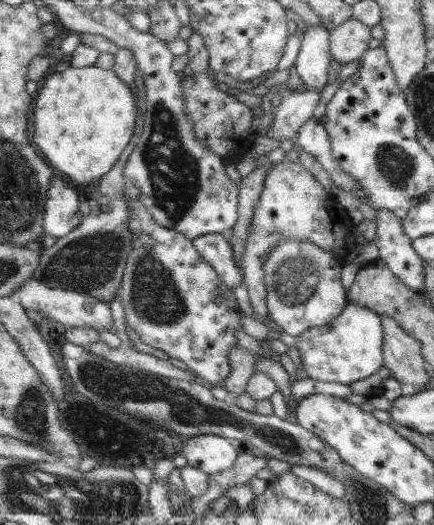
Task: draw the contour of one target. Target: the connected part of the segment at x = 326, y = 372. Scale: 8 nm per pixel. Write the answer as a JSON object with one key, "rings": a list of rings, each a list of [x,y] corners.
{"rings":[[[349,304],[325,326],[309,327],[294,345],[306,376],[319,381],[349,385],[365,379],[382,367],[383,335],[380,317],[365,306]]]}

